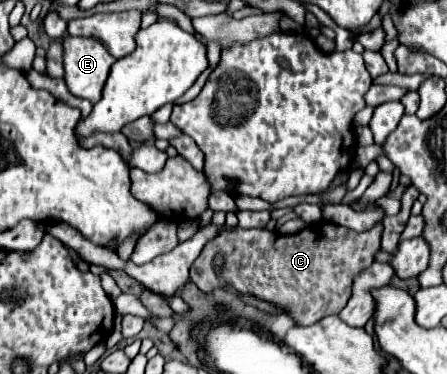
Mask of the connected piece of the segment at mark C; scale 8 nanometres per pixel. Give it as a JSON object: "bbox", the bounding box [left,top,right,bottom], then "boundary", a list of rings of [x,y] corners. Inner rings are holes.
{"bbox":[190,221,380,325],"boundary":[[[320,221],[300,231],[298,235],[278,235],[268,229],[224,231],[212,239],[194,261],[190,279],[204,293],[218,287],[234,287],[244,295],[254,295],[262,301],[280,307],[296,325],[314,325],[326,315],[338,315],[348,299],[354,277],[374,263],[374,253],[380,251],[380,223],[364,233],[354,233],[342,225]],[[222,255],[222,271],[216,273],[214,257]]]}

